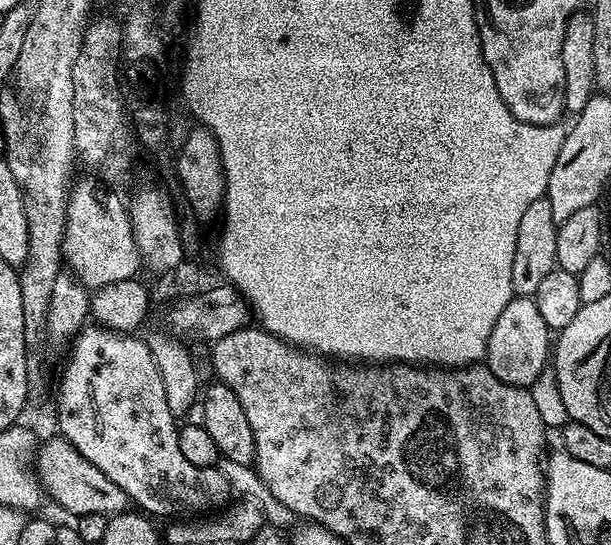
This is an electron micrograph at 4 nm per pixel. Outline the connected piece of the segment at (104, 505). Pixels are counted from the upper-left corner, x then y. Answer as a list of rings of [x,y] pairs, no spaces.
[[[53,435],[46,442],[41,442],[40,448],[36,453],[36,463],[38,459],[38,469],[36,465],[36,477],[40,482],[41,488],[59,505],[62,509],[74,513],[75,518],[84,515],[113,515],[115,513],[125,513],[128,509],[128,498],[100,467],[92,467],[76,447],[61,435]]]

